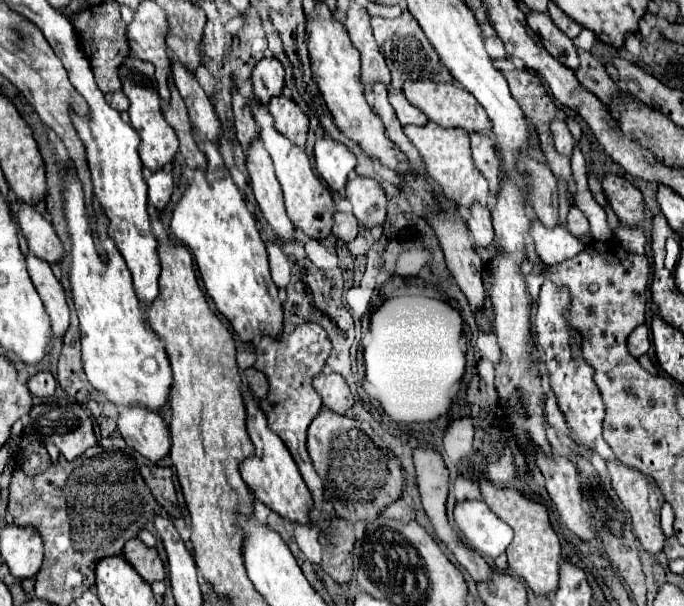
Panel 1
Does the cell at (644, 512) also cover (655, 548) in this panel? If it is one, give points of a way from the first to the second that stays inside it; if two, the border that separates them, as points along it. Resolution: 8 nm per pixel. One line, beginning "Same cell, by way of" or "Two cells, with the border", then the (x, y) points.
Same cell, by way of (648, 530)

